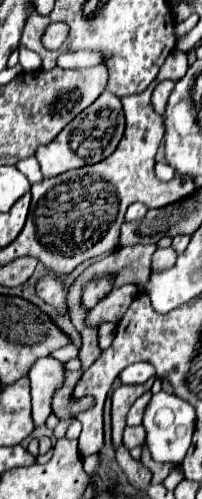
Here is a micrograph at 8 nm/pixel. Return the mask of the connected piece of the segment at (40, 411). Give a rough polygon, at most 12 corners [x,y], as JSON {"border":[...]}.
{"border":[[37,358],[29,370],[33,424],[51,414],[53,392],[63,382],[63,364]]}

